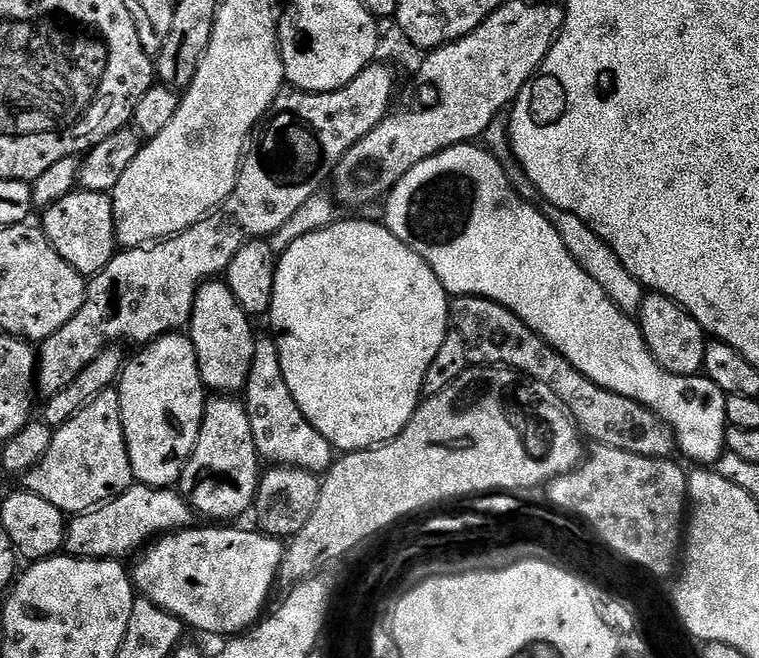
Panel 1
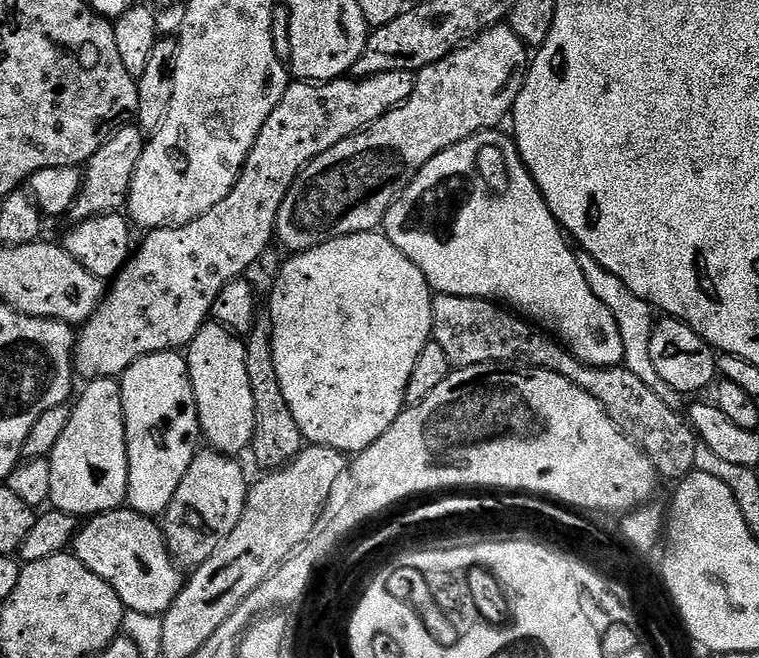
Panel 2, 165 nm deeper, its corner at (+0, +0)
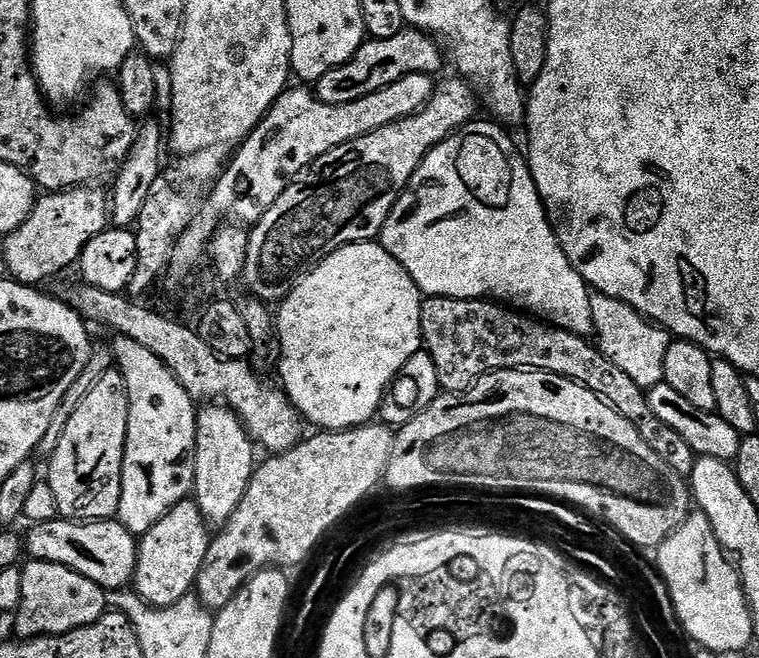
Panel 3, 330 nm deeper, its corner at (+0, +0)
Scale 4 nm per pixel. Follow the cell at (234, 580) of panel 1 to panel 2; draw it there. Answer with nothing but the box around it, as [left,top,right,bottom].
[70,506,186,617]

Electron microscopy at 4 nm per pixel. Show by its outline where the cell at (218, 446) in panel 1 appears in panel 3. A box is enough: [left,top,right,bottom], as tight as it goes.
[134,498,213,608]

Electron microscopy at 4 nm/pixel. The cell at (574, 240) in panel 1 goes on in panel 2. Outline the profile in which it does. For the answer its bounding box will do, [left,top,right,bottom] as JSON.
[580,255,686,413]

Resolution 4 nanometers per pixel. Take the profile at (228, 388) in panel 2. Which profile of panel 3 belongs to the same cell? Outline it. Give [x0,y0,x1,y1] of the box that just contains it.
[194,404,258,525]

